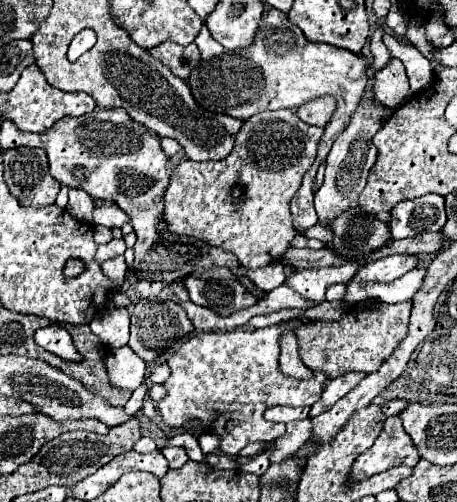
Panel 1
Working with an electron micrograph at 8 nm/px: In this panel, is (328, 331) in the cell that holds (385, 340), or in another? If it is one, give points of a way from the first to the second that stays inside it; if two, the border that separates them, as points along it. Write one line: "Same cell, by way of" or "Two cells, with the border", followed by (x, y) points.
Same cell, by way of (356, 339)

